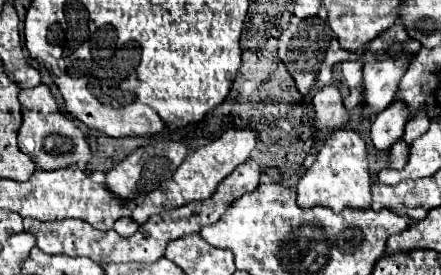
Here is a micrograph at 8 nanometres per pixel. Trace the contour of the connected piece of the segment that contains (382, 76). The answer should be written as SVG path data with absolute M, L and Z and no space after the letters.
M402 24L388 28L388 32L382 32L376 40L372 40L366 46L366 52L364 52L364 92L366 92L364 102L366 102L366 110L364 110L364 116L378 114L380 110L384 110L386 106L392 104L392 100L396 96L398 82L404 76L404 72L408 70L410 58L418 52L418 48L422 48L422 44L412 40L408 36L408 32L404 32Z

